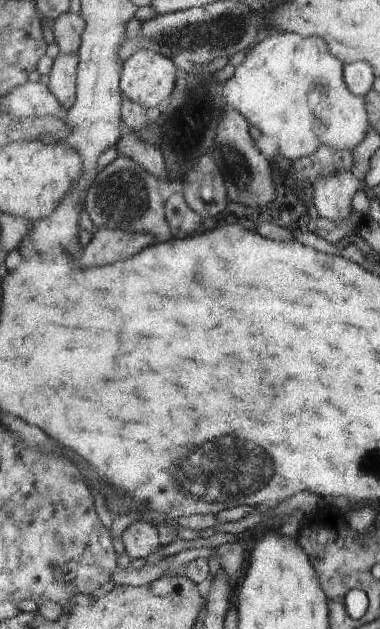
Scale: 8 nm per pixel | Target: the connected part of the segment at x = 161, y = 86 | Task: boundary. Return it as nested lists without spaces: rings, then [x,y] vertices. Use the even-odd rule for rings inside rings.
[[[143,49],[138,51],[132,59],[126,61],[121,86],[125,95],[148,108],[159,108],[164,101],[171,97],[174,79],[176,79],[176,67],[174,60],[168,56],[160,55],[160,52]]]

